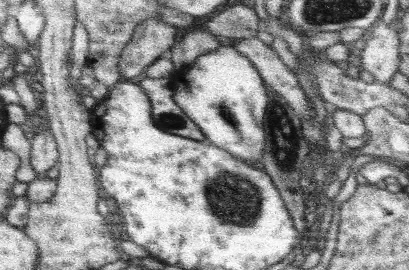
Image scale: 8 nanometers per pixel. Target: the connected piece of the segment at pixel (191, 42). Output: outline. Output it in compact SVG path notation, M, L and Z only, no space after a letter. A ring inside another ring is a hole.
M193 31L181 37L180 42L170 51L173 64L178 67L190 66L198 56L216 50L220 42L209 31Z

